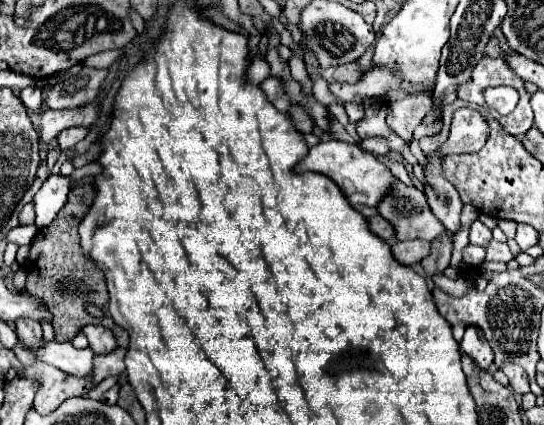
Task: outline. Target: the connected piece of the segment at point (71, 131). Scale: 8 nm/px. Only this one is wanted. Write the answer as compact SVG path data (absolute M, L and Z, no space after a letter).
M83 126L67 128L67 130L59 132L57 142L59 142L59 148L61 148L61 150L69 150L69 148L73 148L77 142L81 142L85 136L87 136L87 128L83 128Z

